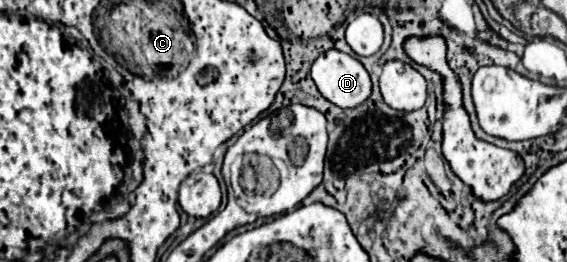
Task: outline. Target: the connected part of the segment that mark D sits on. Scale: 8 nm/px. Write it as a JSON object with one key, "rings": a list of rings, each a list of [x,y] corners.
{"rings":[[[336,49],[322,53],[314,61],[312,79],[322,97],[344,109],[362,105],[372,93],[370,75],[364,65]]]}

